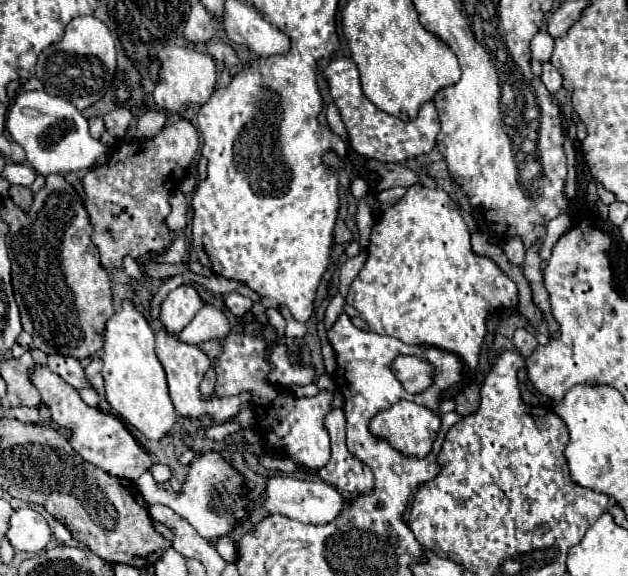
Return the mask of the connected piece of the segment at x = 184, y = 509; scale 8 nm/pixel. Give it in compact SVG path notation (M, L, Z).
M218 452L198 454L192 460L192 464L188 468L188 478L182 486L182 494L168 494L168 490L158 488L158 484L150 476L150 472L144 472L134 484L148 504L170 506L174 512L178 512L182 518L186 518L198 530L198 534L202 538L206 538L208 542L214 542L216 538L226 536L236 522L240 522L244 516L248 516L246 498L244 498L246 492L242 490L244 480L242 480L240 472L234 470L230 466L230 462L224 460Z

